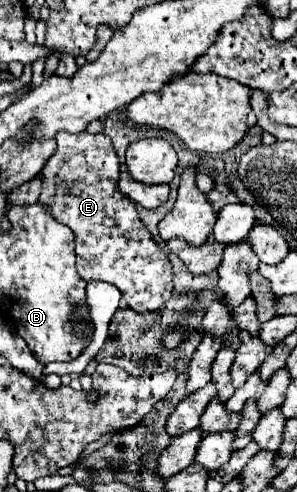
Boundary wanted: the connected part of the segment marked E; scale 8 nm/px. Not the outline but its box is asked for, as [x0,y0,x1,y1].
[40,131,172,313]

